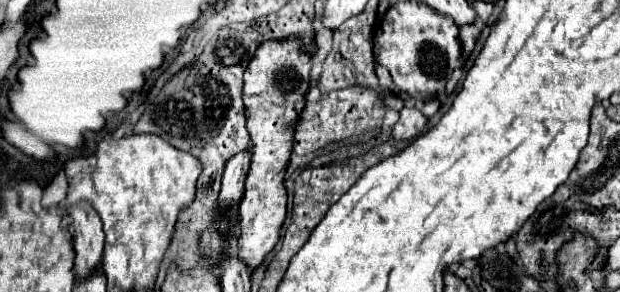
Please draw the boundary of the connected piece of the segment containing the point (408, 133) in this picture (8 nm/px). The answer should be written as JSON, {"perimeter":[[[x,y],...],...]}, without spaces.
{"perimeter":[[[401,109],[401,117],[393,127],[393,137],[397,141],[413,141],[427,131],[427,117],[419,109]]]}

